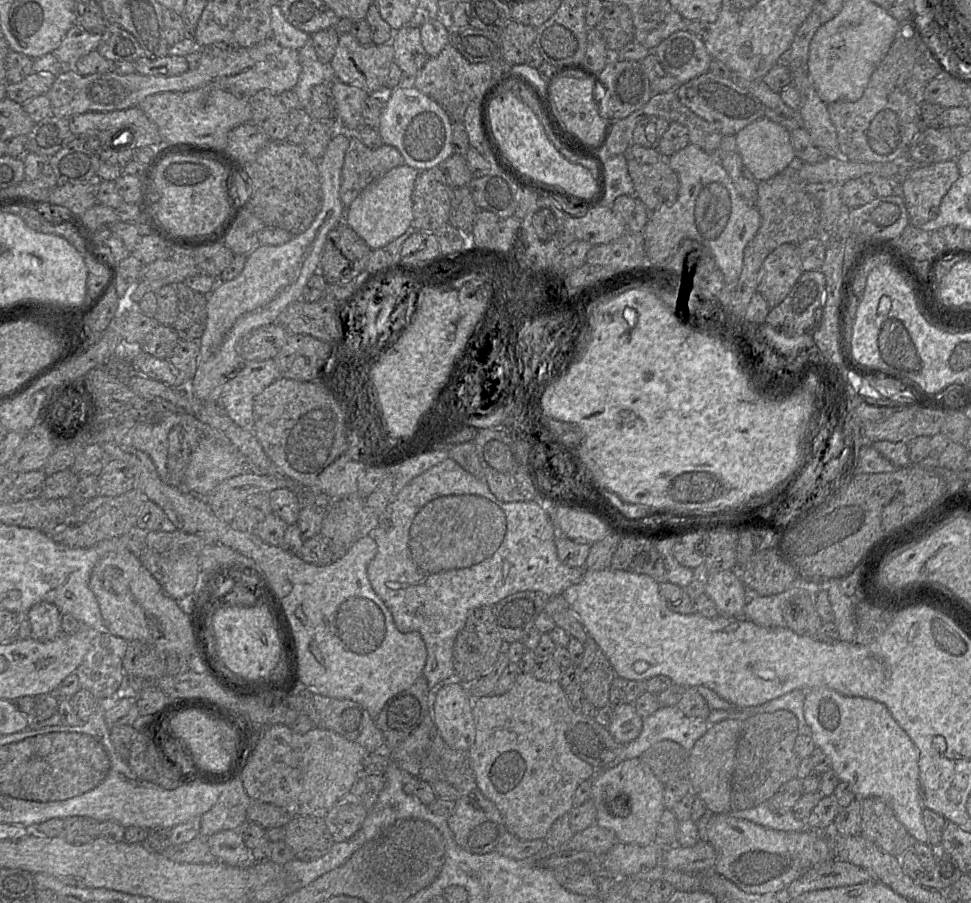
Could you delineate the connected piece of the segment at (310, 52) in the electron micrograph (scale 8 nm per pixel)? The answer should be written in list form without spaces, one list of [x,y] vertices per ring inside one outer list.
[[[311,42],[299,50],[299,57],[302,70],[293,90],[300,100],[301,107],[309,112],[313,87],[318,84],[331,84],[335,81],[335,73],[330,63],[319,59]]]

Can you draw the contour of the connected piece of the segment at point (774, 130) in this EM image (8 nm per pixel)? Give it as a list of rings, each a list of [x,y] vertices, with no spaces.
[[[766,117],[741,129],[735,135],[735,141],[743,164],[757,182],[769,180],[797,163],[790,141],[790,131]]]

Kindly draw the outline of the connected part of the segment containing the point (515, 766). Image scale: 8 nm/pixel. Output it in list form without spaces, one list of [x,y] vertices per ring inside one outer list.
[[[520,672],[510,689],[503,695],[490,694],[473,700],[472,714],[475,723],[475,741],[468,750],[468,756],[475,774],[476,787],[500,810],[507,832],[521,840],[544,840],[553,823],[562,815],[569,813],[574,807],[573,796],[577,787],[586,780],[592,780],[597,773],[592,765],[575,755],[567,740],[567,730],[574,712],[575,710],[570,705],[559,681],[542,681],[535,678],[532,673]]]

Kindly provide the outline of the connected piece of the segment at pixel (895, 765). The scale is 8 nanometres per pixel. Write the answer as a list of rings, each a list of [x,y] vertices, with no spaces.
[[[821,687],[807,691],[804,716],[812,729],[811,737],[816,747],[831,759],[833,771],[840,781],[851,785],[856,798],[883,798],[890,803],[898,820],[910,833],[913,843],[929,843],[922,817],[919,749],[886,705]]]

